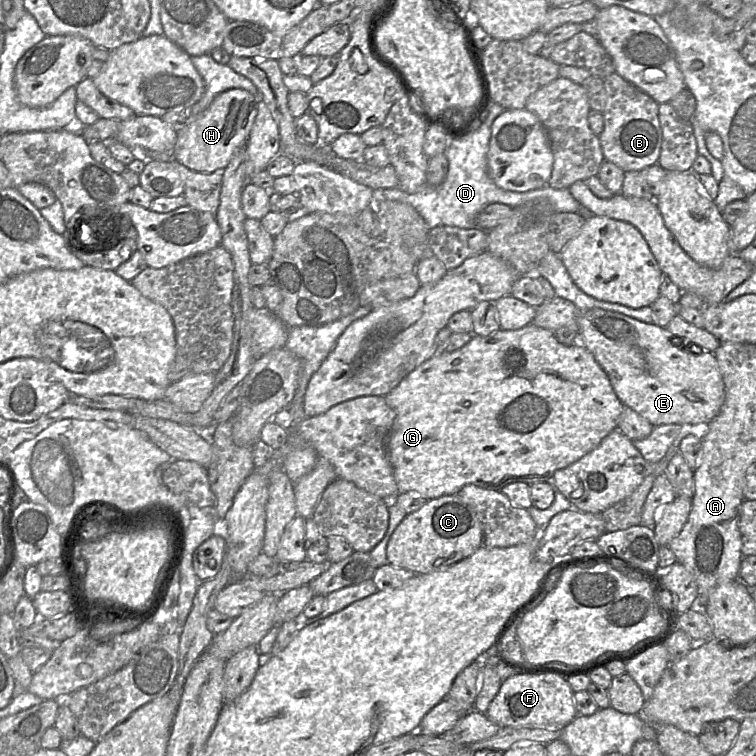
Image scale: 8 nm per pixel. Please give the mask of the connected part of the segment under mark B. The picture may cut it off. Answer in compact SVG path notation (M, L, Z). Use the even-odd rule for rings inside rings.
M615 71L604 78L603 83L607 98L602 112L604 129L598 137L605 161L614 163L624 172L641 171L655 165L663 140L658 116L659 104Z

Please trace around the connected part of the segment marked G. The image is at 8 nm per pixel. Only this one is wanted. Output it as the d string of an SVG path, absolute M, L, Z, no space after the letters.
M528 324L517 330L498 329L488 336L472 335L471 340L453 352L438 351L404 377L400 383L384 396L388 406L395 412L395 419L388 436L387 450L394 477L400 492L416 491L427 500L444 495L458 494L467 484L501 490L514 482L550 481L554 472L578 461L595 449L600 442L617 428L618 418L624 405L614 392L610 380L594 356L579 342L563 345L553 331Z

